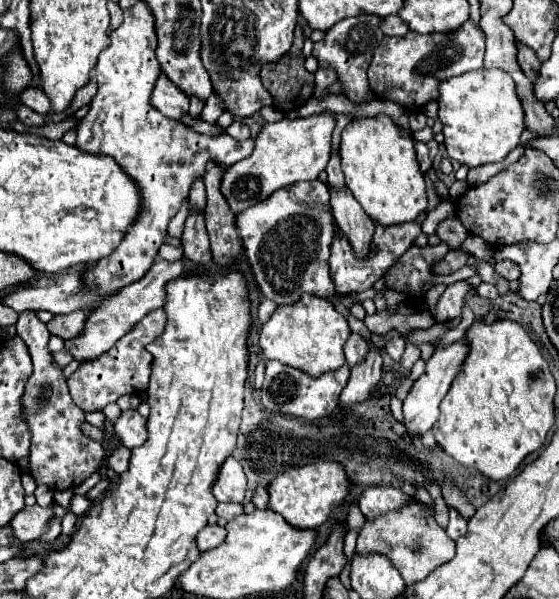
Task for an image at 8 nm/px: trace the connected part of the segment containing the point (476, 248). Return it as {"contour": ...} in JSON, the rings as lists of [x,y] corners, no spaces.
{"contour":[[[469,234],[461,245],[461,250],[470,252],[476,259],[490,261],[493,259],[493,249],[481,237]]]}

